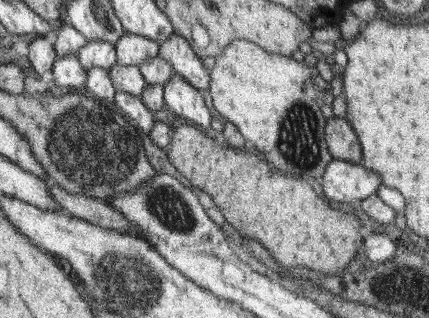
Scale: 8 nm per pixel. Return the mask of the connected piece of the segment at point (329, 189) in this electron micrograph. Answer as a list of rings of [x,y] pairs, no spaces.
[[[332,160],[325,169],[322,189],[330,200],[360,203],[381,185],[381,176],[361,164]]]

